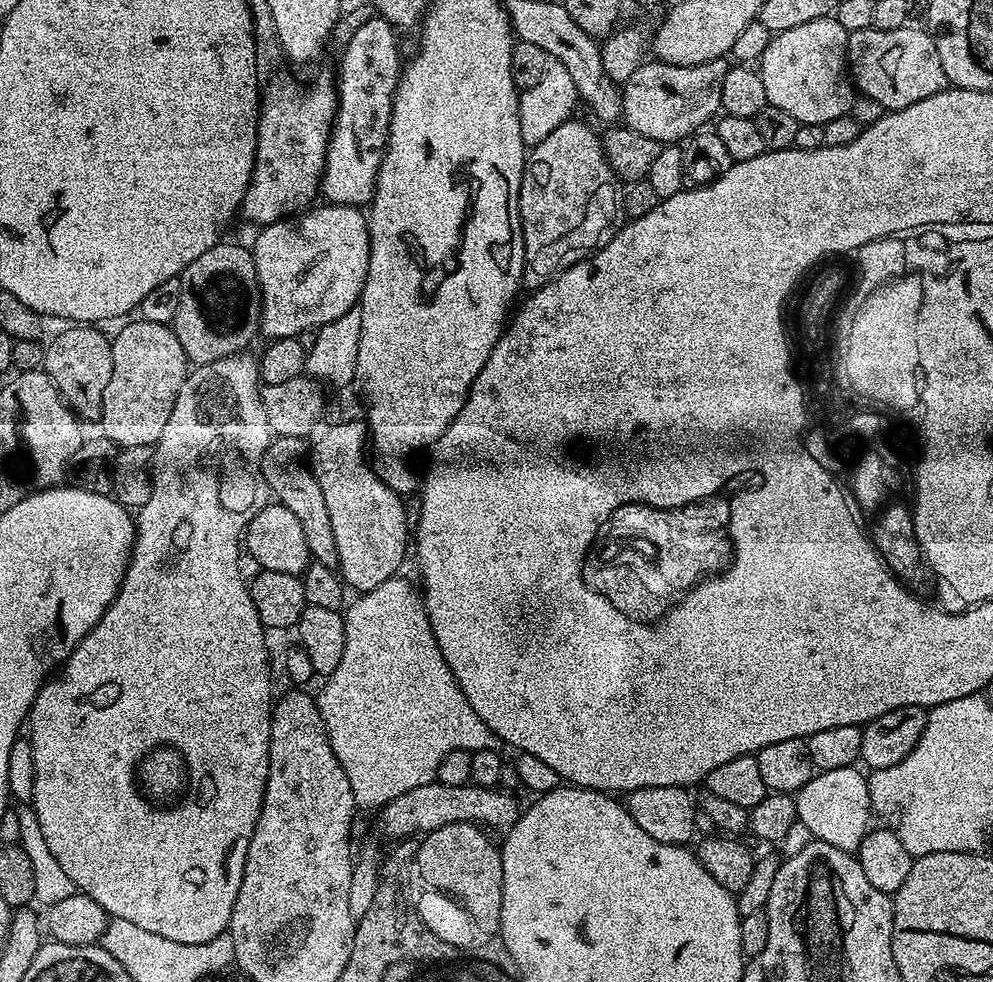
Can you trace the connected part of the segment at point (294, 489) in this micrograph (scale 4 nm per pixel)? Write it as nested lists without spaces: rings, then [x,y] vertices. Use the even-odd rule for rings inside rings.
[[[281,436],[273,439],[266,454],[260,459],[258,471],[268,483],[269,493],[275,503],[286,506],[302,522],[302,531],[306,537],[309,557],[317,564],[336,568],[338,550],[334,544],[334,526],[330,526],[330,514],[326,511],[326,498],[318,490],[310,464],[310,444],[303,436]]]

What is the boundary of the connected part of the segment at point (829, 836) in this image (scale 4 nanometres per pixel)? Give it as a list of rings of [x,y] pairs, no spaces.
[[[853,766],[842,770],[816,772],[810,782],[806,782],[806,786],[802,786],[794,796],[797,821],[809,827],[813,838],[853,854],[860,851],[861,840],[870,830],[873,813],[867,775],[858,769],[859,767]]]

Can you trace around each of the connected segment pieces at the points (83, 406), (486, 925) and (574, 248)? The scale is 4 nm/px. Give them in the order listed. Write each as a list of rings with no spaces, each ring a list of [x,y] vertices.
[[[68,326],[65,332],[60,332],[44,349],[44,362],[42,371],[54,382],[54,386],[60,392],[64,403],[80,417],[81,421],[99,421],[102,398],[106,394],[106,386],[110,382],[110,374],[114,370],[114,358],[112,357],[112,342],[106,335],[103,336],[96,326]]]
[[[473,823],[436,828],[419,841],[414,868],[429,889],[451,896],[465,908],[476,931],[490,937],[499,932],[502,922],[502,858],[500,848],[492,845],[487,834]]]
[[[573,118],[562,122],[558,130],[553,130],[547,138],[542,138],[542,142],[534,145],[524,162],[518,206],[524,239],[522,284],[525,289],[535,290],[552,283],[570,266],[587,260],[599,248],[605,248],[616,237],[622,220],[622,184],[610,166],[598,132],[579,118]]]

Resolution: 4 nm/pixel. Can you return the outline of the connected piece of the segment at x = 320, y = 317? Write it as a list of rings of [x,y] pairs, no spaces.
[[[328,202],[323,206],[325,208],[313,207],[307,214],[295,218],[263,225],[257,231],[260,233],[251,250],[260,283],[260,332],[266,334],[265,337],[274,340],[287,336],[298,337],[301,332],[318,330],[322,325],[342,318],[342,314],[359,305],[370,262],[367,215],[351,204]]]

